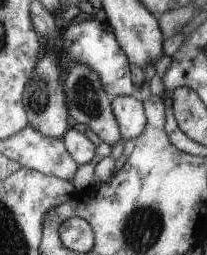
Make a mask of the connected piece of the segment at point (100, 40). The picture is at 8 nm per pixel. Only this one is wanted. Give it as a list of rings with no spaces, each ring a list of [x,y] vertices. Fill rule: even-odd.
[[[81,17],[79,22],[74,22],[66,30],[62,53],[64,54],[62,58],[66,63],[72,58],[96,71],[98,77],[101,78],[105,92],[112,98],[121,95],[138,96],[140,87],[136,87],[132,83],[128,57],[125,56],[116,34],[112,32],[112,26],[106,21],[99,22],[94,17]]]

